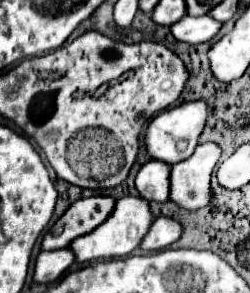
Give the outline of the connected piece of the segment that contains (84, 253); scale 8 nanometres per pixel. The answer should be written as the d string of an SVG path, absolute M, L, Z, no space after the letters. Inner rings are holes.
M122 197L122 199L116 201L114 215L110 215L110 219L106 219L106 223L102 223L102 227L98 227L98 231L92 231L90 235L82 235L82 239L74 239L70 249L74 251L78 263L124 257L124 255L128 255L128 253L132 253L134 249L140 247L140 243L142 243L146 231L150 229L152 221L154 221L154 215L152 215L146 199L142 199L142 197Z

